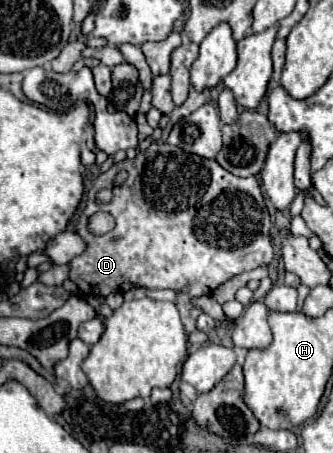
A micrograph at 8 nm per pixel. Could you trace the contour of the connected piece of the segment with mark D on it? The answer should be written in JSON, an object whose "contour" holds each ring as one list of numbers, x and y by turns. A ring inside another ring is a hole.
{"contour":[[151,143,151,147,145,153,137,153,133,161,125,159,95,179,93,189,87,193,85,209,75,223,75,231,85,241,87,249,69,263,69,277,83,291,83,295,95,297,107,297,111,291,125,293,135,287,181,289,187,285,189,295,177,295,177,307,183,317,185,331,191,333,195,331,195,321,189,317,187,303,193,297,211,295,219,285,223,285,231,277,251,271,259,265,271,263,275,249,271,243,269,229,269,211,265,207,261,187,255,177,237,177,225,171,215,159,191,155,167,143],[119,171,127,171,127,179,123,181,123,185,113,187,113,199,107,205,97,205,95,193,103,189,107,183,115,183],[101,209,113,215,115,227,107,235,95,237,87,231,87,219]]}

